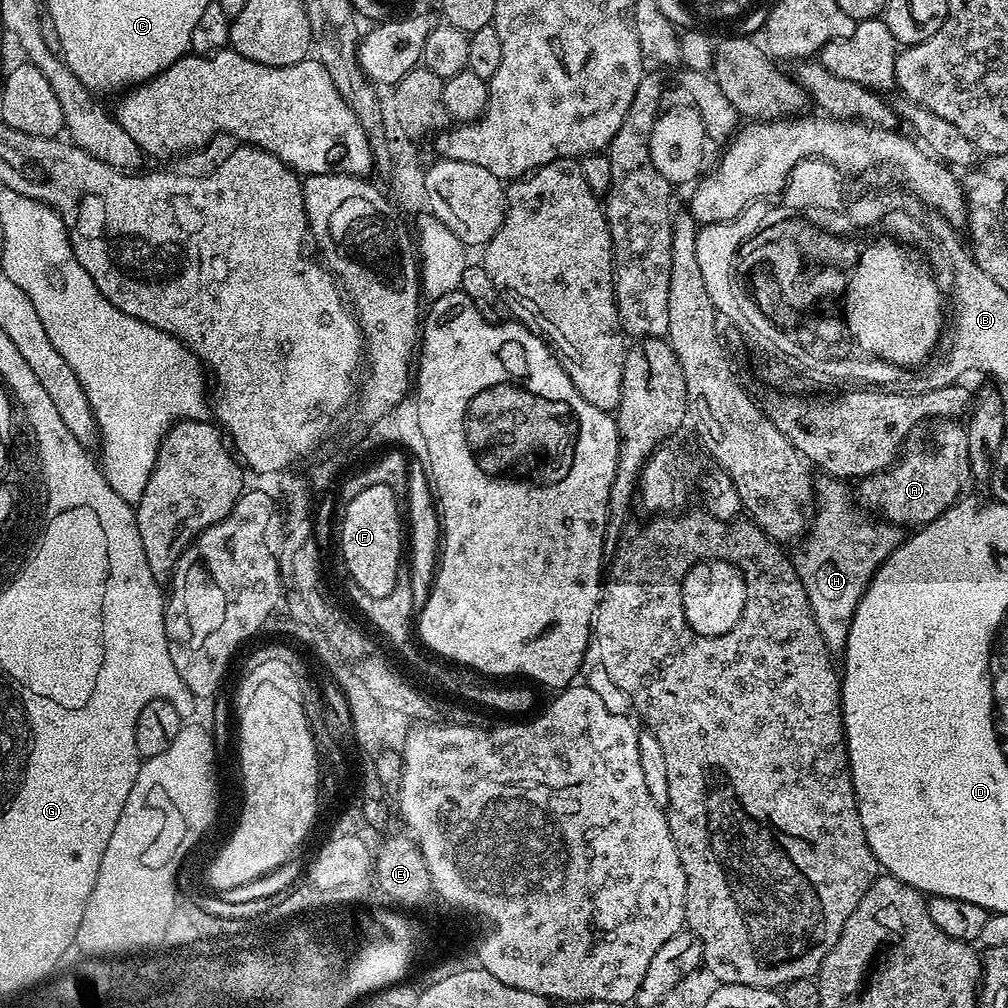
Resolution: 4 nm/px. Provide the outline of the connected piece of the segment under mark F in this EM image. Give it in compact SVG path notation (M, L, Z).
M370 486L343 505L344 517L340 520L340 552L344 555L344 564L348 567L350 580L357 583L366 594L376 598L385 597L396 586L398 566L402 562L402 553L406 548L406 532L402 527L402 504L396 499L390 486Z

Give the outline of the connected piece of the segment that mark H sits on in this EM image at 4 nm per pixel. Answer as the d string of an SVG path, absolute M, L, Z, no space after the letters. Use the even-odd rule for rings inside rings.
M840 482L833 483L831 486L833 487L832 500L826 501L821 506L820 513L815 513L814 523L811 525L806 539L800 544L805 543L801 546L800 553L795 553L794 563L798 578L806 590L806 598L810 602L810 610L822 630L829 652L840 654L843 653L846 642L848 641L848 627L850 626L852 615L858 606L858 602L864 596L864 592L867 590L873 574L877 572L885 558L894 551L897 544L901 543L902 535L900 536L901 529L899 527L884 522L881 523L882 526L880 528L880 544L860 544L855 548L850 541L844 540L844 527L847 524L854 523L856 520L856 512L852 509L851 502L848 501L847 490L844 489L847 487Z

